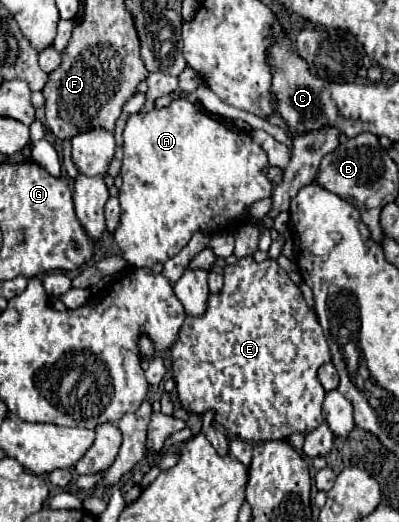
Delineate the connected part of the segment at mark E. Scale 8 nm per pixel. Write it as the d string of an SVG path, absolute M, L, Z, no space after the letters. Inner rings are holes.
M245 257L235 265L227 265L221 293L209 295L203 317L185 319L179 337L171 347L171 357L177 395L183 409L189 413L213 409L215 421L219 421L233 437L263 443L287 439L295 431L311 433L325 423L321 413L325 389L317 379L317 369L331 361L329 345L317 317L305 303L301 289L273 259L255 263L253 257Z

